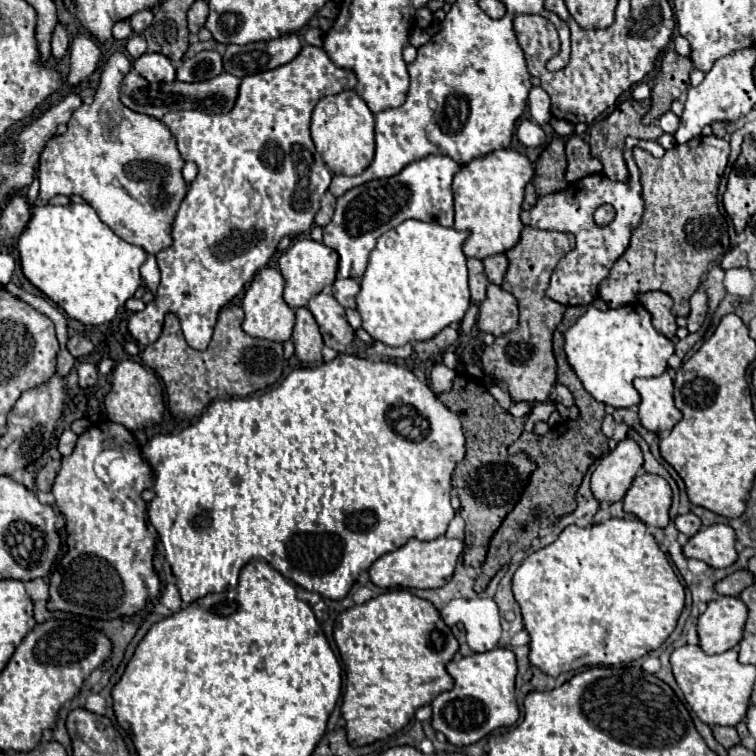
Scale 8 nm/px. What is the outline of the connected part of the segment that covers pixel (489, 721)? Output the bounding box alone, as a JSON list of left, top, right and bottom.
[432,648,520,746]

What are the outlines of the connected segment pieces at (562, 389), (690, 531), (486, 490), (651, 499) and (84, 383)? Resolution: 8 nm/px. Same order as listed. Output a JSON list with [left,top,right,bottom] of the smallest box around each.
[[554,384,574,408],[674,512,702,536],[440,374,536,568],[624,474,672,528],[78,362,98,388]]

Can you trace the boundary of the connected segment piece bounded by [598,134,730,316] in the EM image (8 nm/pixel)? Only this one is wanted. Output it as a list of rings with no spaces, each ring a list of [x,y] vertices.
[[[698,136],[686,144],[678,144],[672,150],[666,150],[662,158],[654,158],[650,152],[642,148],[634,148],[634,160],[640,168],[640,182],[644,194],[644,218],[642,224],[632,232],[630,246],[626,252],[616,260],[610,270],[610,276],[600,282],[600,298],[610,308],[620,308],[624,304],[632,304],[632,296],[662,290],[674,298],[674,316],[688,316],[690,296],[698,290],[704,274],[708,272],[710,264],[724,254],[728,248],[728,224],[726,218],[718,210],[718,184],[728,164],[730,144],[718,136]]]

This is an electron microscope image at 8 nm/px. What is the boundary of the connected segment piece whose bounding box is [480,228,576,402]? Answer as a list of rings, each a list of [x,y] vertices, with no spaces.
[[[524,228],[520,242],[506,252],[508,272],[504,276],[502,288],[512,292],[518,298],[520,320],[518,328],[498,336],[494,344],[484,348],[482,354],[482,370],[486,376],[492,376],[496,384],[506,384],[512,402],[546,402],[554,382],[556,382],[556,360],[552,354],[552,334],[562,320],[566,306],[550,300],[546,296],[546,288],[550,282],[550,274],[560,262],[560,258],[570,252],[576,244],[572,234],[548,232],[536,228]]]

